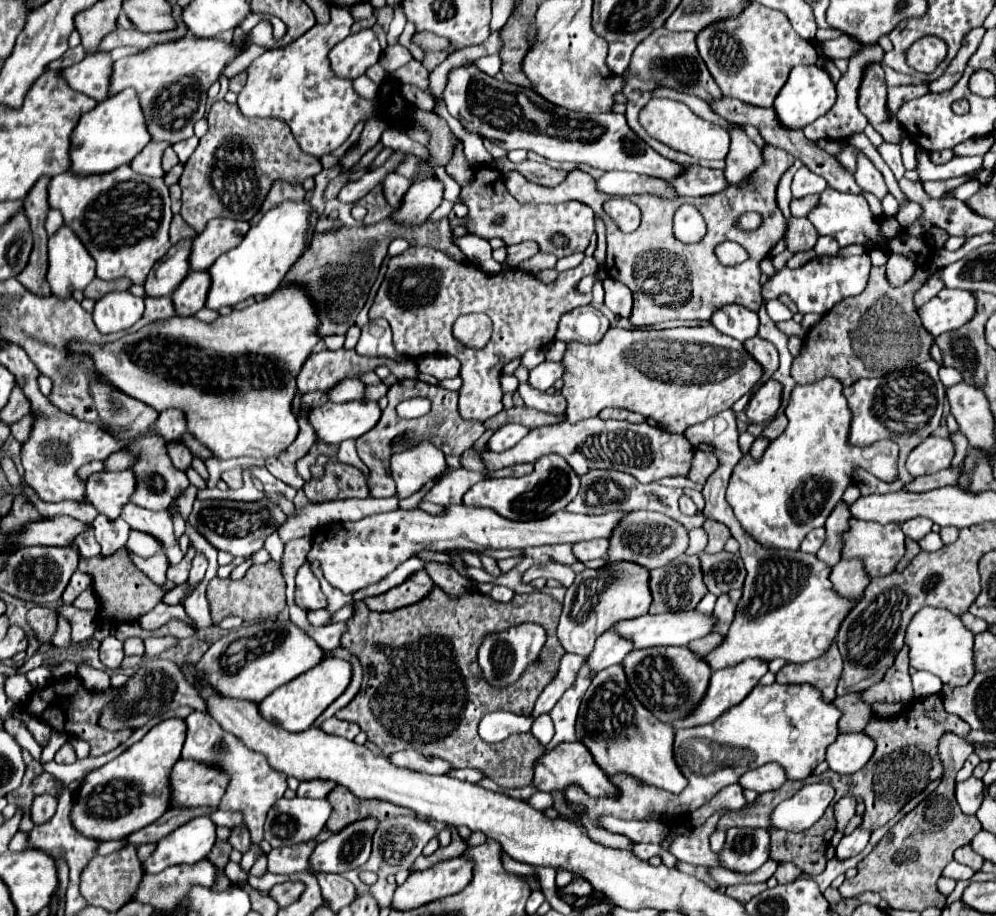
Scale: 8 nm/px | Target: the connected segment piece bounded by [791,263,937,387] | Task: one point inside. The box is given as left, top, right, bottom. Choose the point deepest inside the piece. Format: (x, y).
(887, 334)

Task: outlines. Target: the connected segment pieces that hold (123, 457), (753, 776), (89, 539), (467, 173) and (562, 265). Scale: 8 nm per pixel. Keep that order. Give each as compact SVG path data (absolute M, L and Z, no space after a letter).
M117 451L117 453L113 453L111 457L105 459L105 469L107 471L123 471L123 469L127 469L131 465L131 461L133 461L131 455Z
M767 763L759 769L753 769L749 773L745 773L739 781L739 785L743 789L753 789L757 793L765 793L765 791L777 791L783 783L787 781L787 773L781 765L775 763Z
M91 525L87 527L87 533L83 533L83 537L79 537L79 541L75 541L75 543L77 543L79 553L83 557L95 557L95 555L101 553L101 547L99 547L99 543L95 541L95 537L91 533Z
M457 145L455 149L455 155L451 159L451 163L445 167L445 171L463 187L467 185L471 179L473 179L473 167L467 163L465 155L463 155L463 147Z
M573 253L573 255L569 255L569 257L563 257L563 259L559 259L557 261L557 271L565 271L565 269L573 269L573 267L577 267L581 261L583 261L583 253Z

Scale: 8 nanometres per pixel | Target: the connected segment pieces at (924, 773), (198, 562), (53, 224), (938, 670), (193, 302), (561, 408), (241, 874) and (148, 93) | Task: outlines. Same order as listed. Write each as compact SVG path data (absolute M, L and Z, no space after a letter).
M939 693L913 699L907 709L891 719L871 717L867 729L863 729L875 743L875 753L865 763L865 767L853 775L839 777L833 771L825 771L823 775L811 775L803 779L803 783L829 783L835 789L835 801L841 797L863 797L865 813L863 813L863 829L875 831L891 821L905 803L909 803L915 795L919 795L931 781L943 777L943 763L939 759L939 741L945 733L955 733L961 739L969 735L969 725L943 709L943 697Z
M197 553L195 559L193 559L193 567L191 567L191 571L189 571L189 579L187 579L187 583L189 583L187 593L195 589L195 585L203 579L205 571L207 571L207 557L201 555L201 553Z
M51 209L51 211L47 213L47 221L45 221L47 235L53 237L53 233L57 233L57 229L59 229L61 225L63 225L63 217L61 217L61 213L55 211L55 209Z
M923 607L911 619L905 645L909 647L909 663L917 671L929 671L937 675L943 683L949 685L965 685L973 677L973 633L965 629L961 619L947 609L931 609Z
M191 271L183 279L183 283L175 289L175 293L171 295L175 313L181 317L187 317L187 315L195 315L199 309L203 309L205 299L207 299L207 289L209 289L209 273Z
M521 383L517 389L525 401L527 407L533 407L543 413L551 415L565 415L567 411L567 401L563 401L561 393L541 393L537 389L531 389L529 383Z
M229 861L221 873L223 873L231 883L245 883L245 881L247 881L247 875L249 875L247 871L241 869L239 863L233 863L233 861Z
M185 35L175 41L159 43L113 63L109 95L117 95L127 87L135 89L151 141L175 145L177 141L193 137L195 121L205 117L209 85L217 81L221 69L235 59L235 55L235 45L217 37L197 39L193 35Z

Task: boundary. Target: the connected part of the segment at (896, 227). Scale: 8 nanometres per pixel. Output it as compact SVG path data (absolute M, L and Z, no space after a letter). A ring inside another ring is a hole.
M886 217L881 222L881 235L883 235L883 237L894 237L899 234L901 230L901 225L892 217Z

